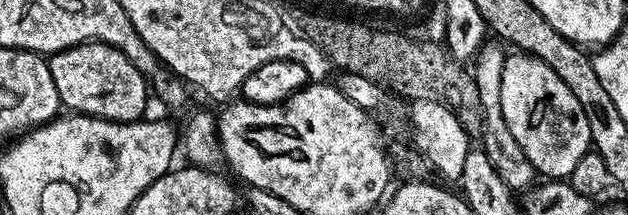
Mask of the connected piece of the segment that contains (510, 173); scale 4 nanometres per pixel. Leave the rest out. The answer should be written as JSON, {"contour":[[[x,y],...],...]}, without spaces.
{"contour":[[[485,42],[480,52],[476,54],[474,66],[471,68],[472,76],[477,81],[484,114],[484,131],[478,139],[486,157],[490,157],[490,163],[494,165],[498,177],[506,184],[509,191],[523,193],[537,182],[538,172],[526,157],[522,145],[514,141],[514,133],[510,133],[510,125],[506,125],[506,117],[502,117],[502,65],[506,58],[506,51],[503,51],[504,47],[499,42],[493,42]]]}

